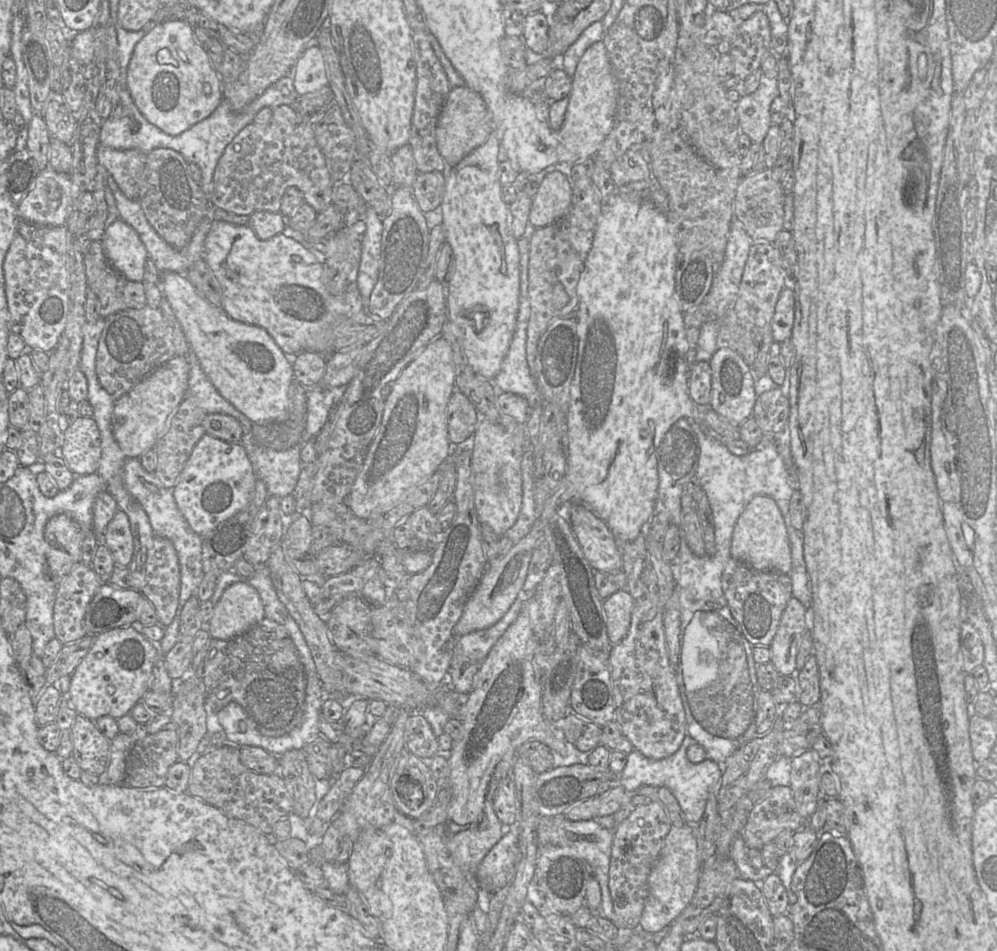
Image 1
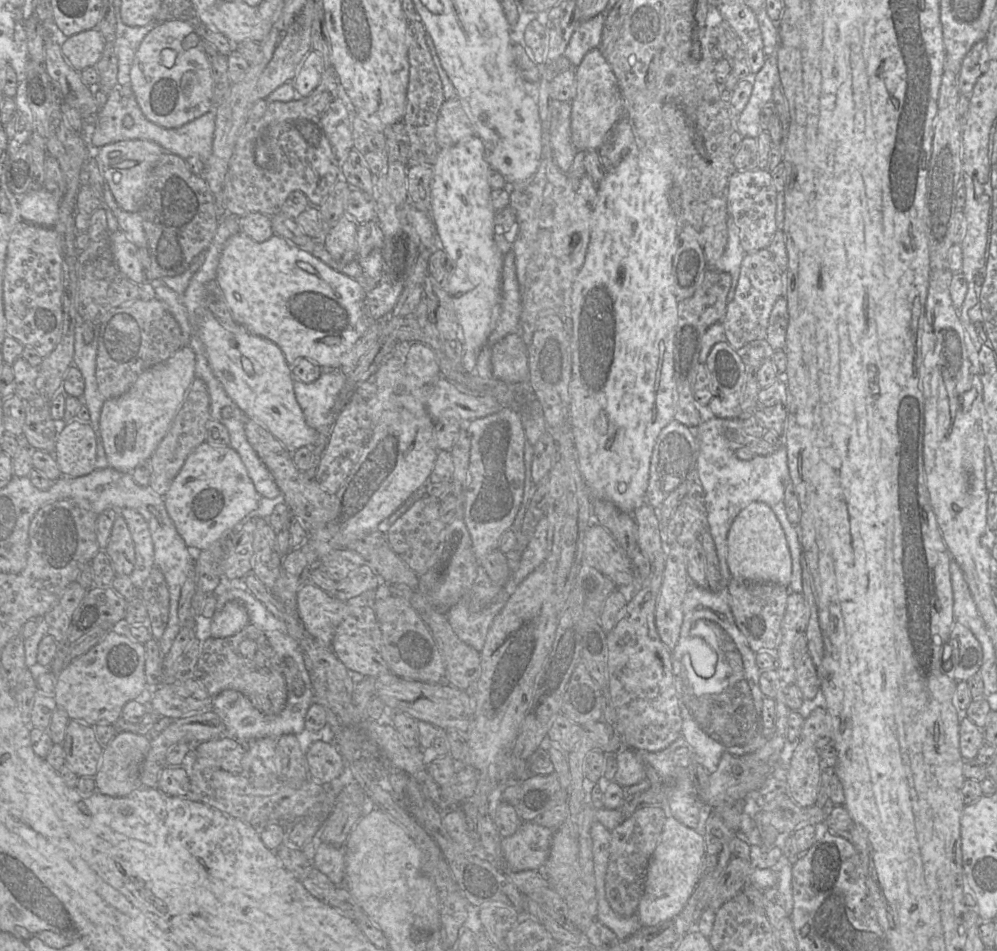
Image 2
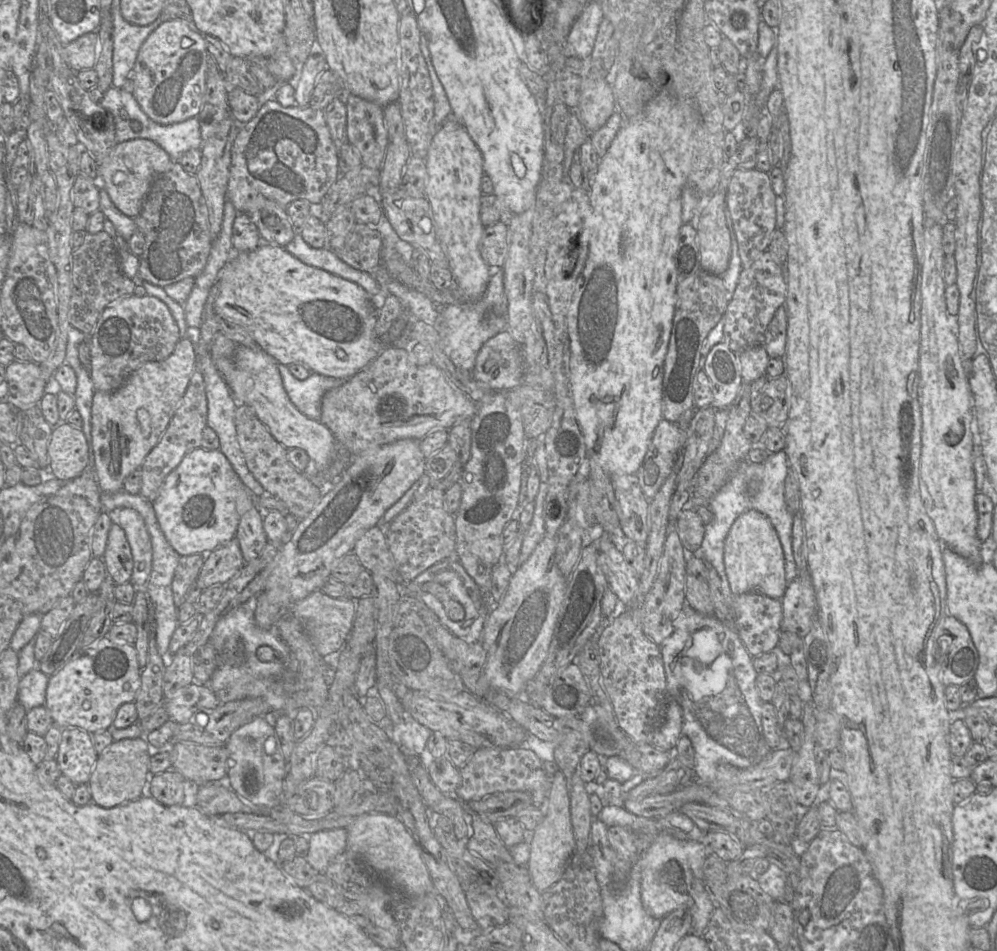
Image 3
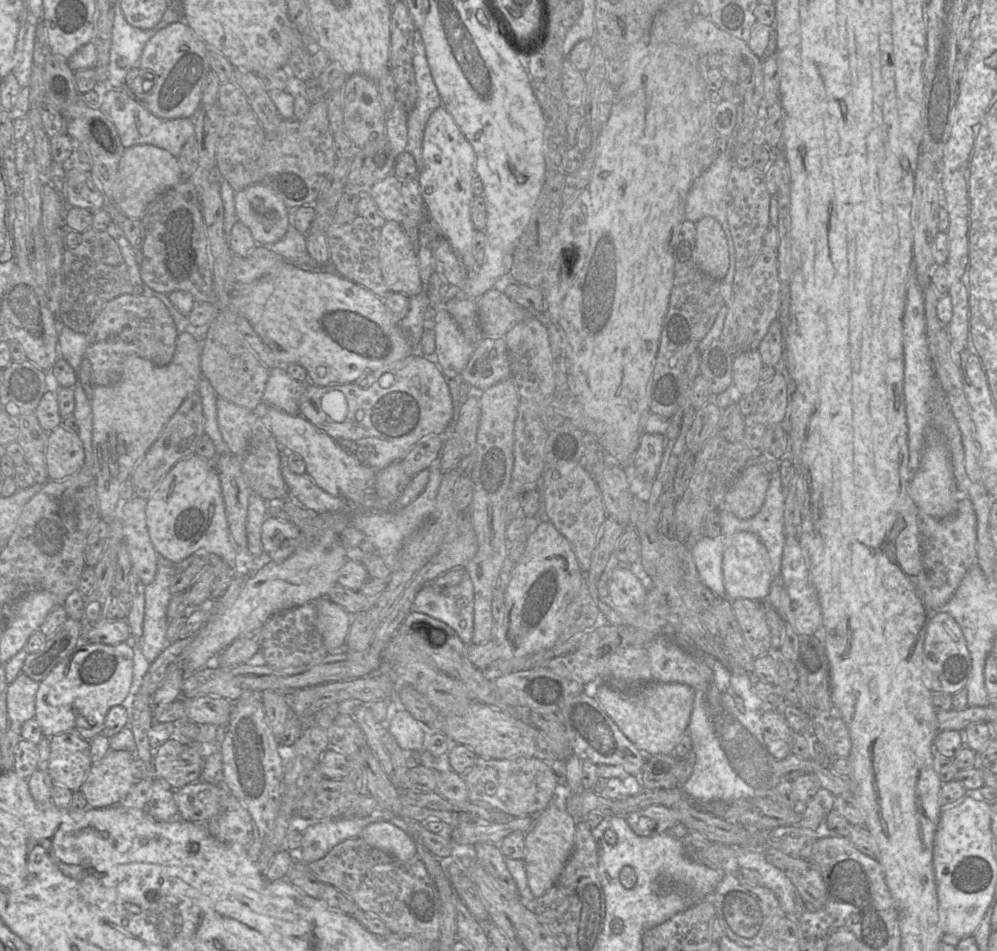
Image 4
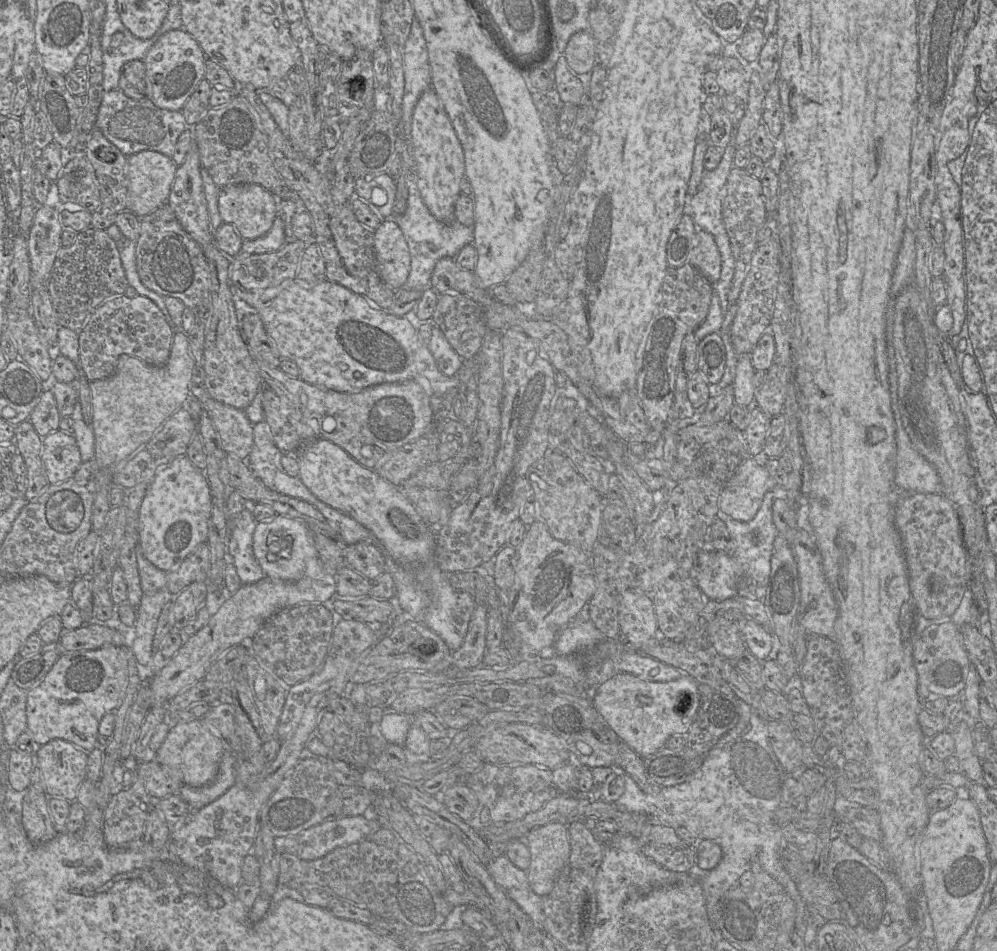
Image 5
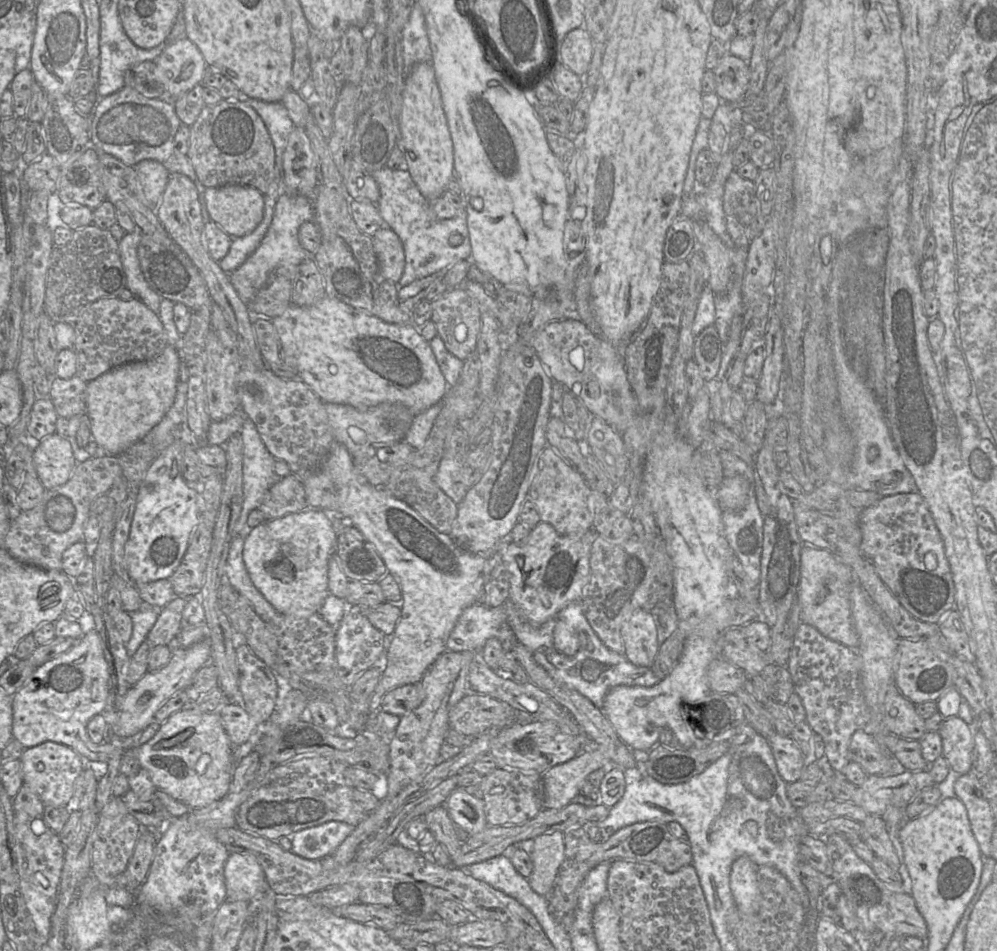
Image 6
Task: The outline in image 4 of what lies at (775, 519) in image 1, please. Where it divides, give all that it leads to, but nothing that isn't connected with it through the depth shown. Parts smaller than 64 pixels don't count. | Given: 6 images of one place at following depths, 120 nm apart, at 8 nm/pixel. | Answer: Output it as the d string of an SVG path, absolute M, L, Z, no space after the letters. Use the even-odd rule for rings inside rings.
M737 532L724 551L722 560L723 582L726 598L765 601L773 582L768 552L759 538L750 532Z

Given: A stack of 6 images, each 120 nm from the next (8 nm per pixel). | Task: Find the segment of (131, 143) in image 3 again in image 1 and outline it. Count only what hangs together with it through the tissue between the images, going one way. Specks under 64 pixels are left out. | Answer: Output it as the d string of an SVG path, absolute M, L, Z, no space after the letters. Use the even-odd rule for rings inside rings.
M98 146L97 159L100 168L113 177L127 198L138 199L147 153L136 149L116 150Z

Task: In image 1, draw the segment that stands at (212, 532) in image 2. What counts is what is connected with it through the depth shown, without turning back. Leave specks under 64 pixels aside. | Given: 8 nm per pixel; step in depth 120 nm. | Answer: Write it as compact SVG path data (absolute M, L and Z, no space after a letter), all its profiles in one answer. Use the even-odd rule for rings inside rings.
M205 433L192 449L172 493L191 529L201 536L242 510L254 493L255 482L251 462L240 442L226 442Z

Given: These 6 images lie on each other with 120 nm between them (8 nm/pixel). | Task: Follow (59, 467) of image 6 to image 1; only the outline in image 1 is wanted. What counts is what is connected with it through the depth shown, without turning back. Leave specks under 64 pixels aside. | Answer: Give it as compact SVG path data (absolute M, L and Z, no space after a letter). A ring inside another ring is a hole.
M79 416L63 432L61 456L76 475L97 473L101 457L100 432L93 418Z

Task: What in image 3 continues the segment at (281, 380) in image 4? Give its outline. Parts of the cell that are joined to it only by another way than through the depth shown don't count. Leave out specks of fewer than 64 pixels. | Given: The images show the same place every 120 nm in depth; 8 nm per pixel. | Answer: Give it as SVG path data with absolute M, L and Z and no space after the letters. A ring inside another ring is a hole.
M278 363L283 387L295 407L308 418L320 421L323 395L346 380L333 378L319 373L311 373L304 380L297 379L288 365Z

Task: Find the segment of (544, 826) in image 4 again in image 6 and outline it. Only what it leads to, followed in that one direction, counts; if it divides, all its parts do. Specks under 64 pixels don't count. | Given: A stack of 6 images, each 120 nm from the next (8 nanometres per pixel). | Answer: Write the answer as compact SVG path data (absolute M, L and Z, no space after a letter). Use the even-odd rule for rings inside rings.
M564 832L537 836L528 845L533 863L529 884L536 893L546 897L553 888L564 858Z

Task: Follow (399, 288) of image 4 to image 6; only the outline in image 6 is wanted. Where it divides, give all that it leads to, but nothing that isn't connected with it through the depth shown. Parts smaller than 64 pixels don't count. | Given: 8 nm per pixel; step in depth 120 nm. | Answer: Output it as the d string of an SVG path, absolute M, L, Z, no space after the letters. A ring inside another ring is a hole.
M383 225L372 236L374 251L382 275L398 285L405 267L405 253L398 235Z

